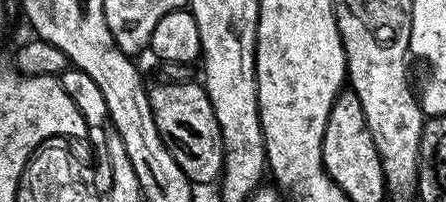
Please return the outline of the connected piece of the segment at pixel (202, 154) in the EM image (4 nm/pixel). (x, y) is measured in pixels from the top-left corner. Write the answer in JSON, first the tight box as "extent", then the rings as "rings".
{"extent":[148,80,223,184],"rings":[[[160,80],[157,83],[149,87],[148,94],[160,138],[192,184],[217,183],[223,170],[223,135],[205,85],[196,80],[184,83]]]}

